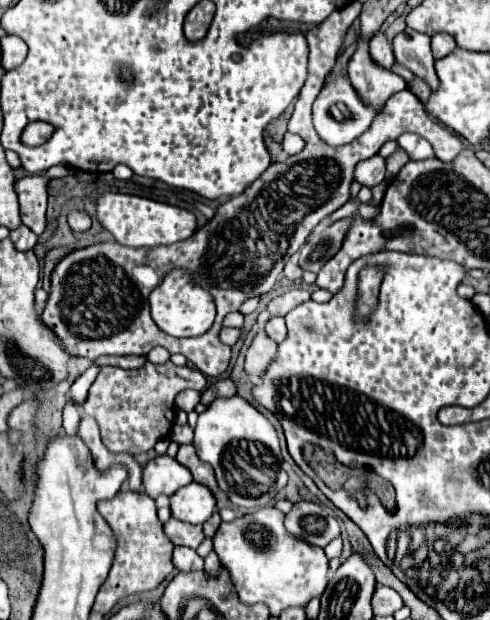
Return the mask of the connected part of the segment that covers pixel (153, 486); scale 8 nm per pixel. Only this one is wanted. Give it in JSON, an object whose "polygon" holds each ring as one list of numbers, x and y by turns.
{"polygon":[[169,455,151,459,143,469,143,487,145,493,153,499,159,495,173,495,177,489,185,487,191,481,193,477,189,469,179,465,179,461]]}

